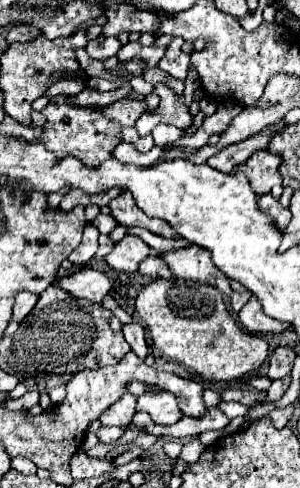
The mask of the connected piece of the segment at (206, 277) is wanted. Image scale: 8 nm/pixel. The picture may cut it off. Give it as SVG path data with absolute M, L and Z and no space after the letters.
M187 246L187 248L179 248L179 250L161 252L157 256L169 266L169 270L173 272L175 278L197 280L197 282L219 288L227 296L231 294L227 276L213 264L213 260L211 260L209 252L205 252L205 248Z

